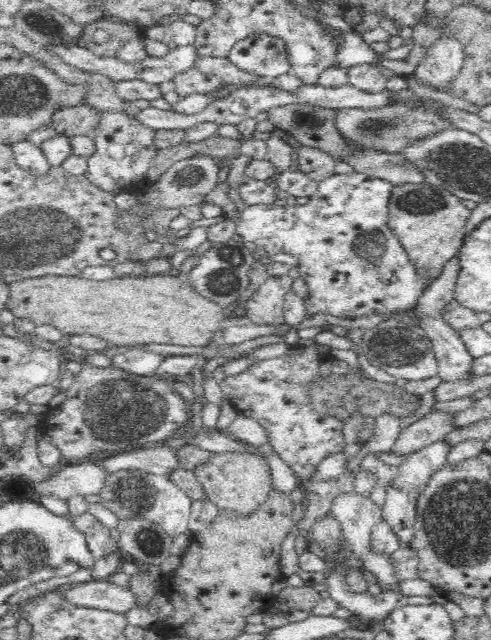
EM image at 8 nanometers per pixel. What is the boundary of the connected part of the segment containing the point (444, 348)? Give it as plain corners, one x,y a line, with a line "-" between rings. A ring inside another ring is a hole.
456,255
450,262
446,263
442,274
438,276
437,280
434,280
429,285
429,288
416,300
416,304
414,304
412,310
408,310
408,312
396,312
391,317
396,318
396,320
402,320
402,322
408,322
408,324
414,324
414,326
418,326
424,330
424,333
426,333
433,345
435,358
438,362
437,376
444,382
462,380
462,378
474,378
470,375
470,364
472,364
473,357
469,354
461,338
461,334
455,332
442,317
443,309
454,300
454,285
455,280
458,278
458,271
459,264

